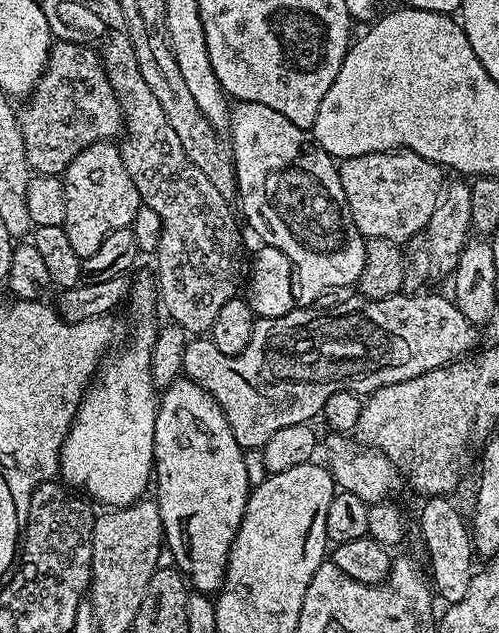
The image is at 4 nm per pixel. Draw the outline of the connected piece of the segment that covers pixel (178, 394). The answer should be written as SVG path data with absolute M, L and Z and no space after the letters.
M182 375L171 382L160 394L155 419L153 468L155 470L155 500L161 516L161 532L167 553L173 556L172 564L187 578L188 584L198 593L216 594L225 582L225 564L231 545L243 523L249 502L251 480L249 465L245 462L246 450L235 439L227 423L221 404L202 387L200 381Z

